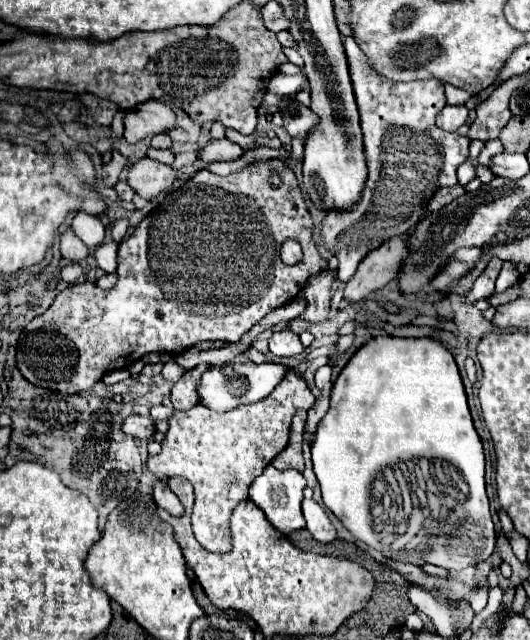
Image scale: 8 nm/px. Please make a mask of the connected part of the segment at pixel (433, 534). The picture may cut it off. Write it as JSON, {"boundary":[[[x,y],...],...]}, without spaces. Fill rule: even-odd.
{"boundary":[[[376,336],[368,340],[344,366],[344,370],[338,374],[332,394],[330,394],[330,408],[326,416],[318,424],[316,440],[312,446],[312,462],[314,462],[314,472],[318,476],[320,488],[322,488],[322,498],[324,506],[334,512],[334,516],[362,542],[368,546],[384,552],[390,558],[410,562],[416,566],[422,564],[434,564],[446,570],[462,570],[466,566],[474,566],[478,562],[484,562],[492,556],[496,548],[496,532],[494,532],[494,522],[490,516],[488,508],[488,496],[486,496],[486,486],[484,486],[484,450],[482,450],[482,440],[472,424],[472,416],[468,410],[468,400],[466,392],[462,386],[462,378],[458,372],[458,366],[448,352],[438,340],[422,336],[422,338],[394,338],[394,336]],[[392,544],[404,544],[402,550],[392,552]]]}

